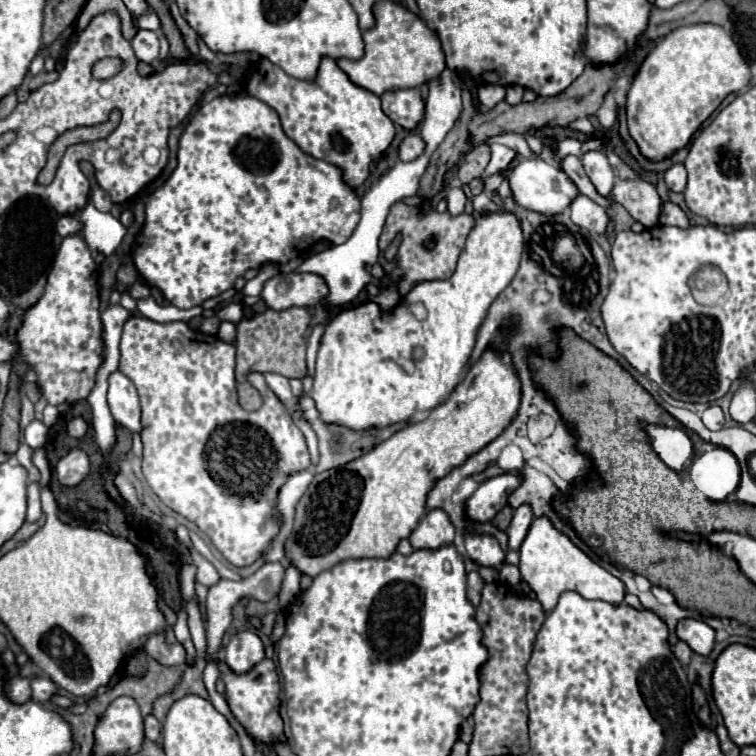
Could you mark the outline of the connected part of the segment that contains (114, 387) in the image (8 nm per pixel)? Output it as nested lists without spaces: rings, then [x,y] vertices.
[[[115,372],[109,376],[109,392],[107,392],[109,408],[119,426],[125,426],[131,434],[141,434],[141,404],[133,382]]]

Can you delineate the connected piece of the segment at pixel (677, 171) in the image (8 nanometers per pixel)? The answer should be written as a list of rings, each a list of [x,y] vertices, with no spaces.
[[[675,164],[665,172],[665,182],[667,188],[673,192],[683,192],[687,186],[687,172],[683,168],[683,164]]]

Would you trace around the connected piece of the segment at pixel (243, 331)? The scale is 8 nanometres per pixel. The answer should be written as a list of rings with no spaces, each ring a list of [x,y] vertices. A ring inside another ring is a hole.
[[[289,308],[289,310],[265,310],[251,318],[243,318],[237,324],[237,392],[239,404],[245,410],[257,410],[261,406],[259,392],[249,386],[245,376],[249,372],[279,372],[287,378],[303,378],[305,376],[305,340],[303,334],[309,328],[311,314],[307,308]]]

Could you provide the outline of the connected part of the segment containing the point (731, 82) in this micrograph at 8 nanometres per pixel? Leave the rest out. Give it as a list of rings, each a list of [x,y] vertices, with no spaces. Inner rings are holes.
[[[691,24],[671,30],[647,54],[627,92],[627,130],[639,152],[659,162],[685,148],[701,124],[731,92],[749,84],[751,72],[737,44],[715,24]]]

